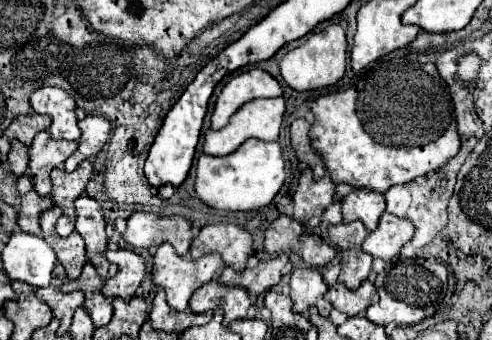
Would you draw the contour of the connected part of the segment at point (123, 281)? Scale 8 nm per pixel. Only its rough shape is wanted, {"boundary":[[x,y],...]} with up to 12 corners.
{"boundary":[[106,250],[118,266],[104,282],[106,298],[130,300],[146,270],[132,250]]}

